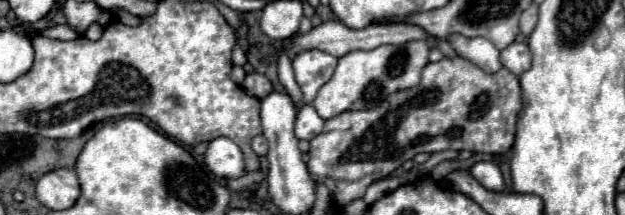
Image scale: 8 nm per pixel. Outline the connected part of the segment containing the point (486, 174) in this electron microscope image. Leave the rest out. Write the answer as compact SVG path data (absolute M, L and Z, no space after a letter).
M480 161L480 163L472 165L470 173L472 173L472 177L480 185L484 185L490 191L500 191L500 193L506 191L504 177L502 177L502 173L500 173L500 169L498 169L496 163L492 163L492 161Z

